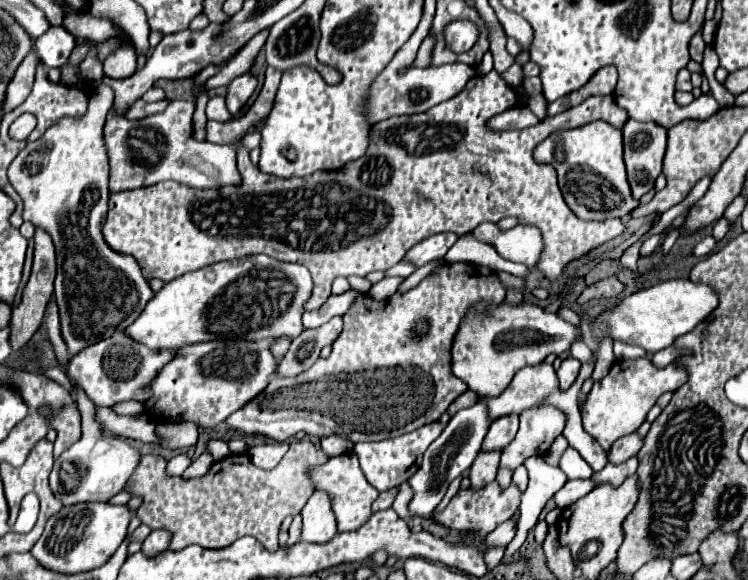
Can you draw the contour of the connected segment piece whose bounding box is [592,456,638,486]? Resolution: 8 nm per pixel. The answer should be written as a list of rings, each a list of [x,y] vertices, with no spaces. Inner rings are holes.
[[[632,456],[632,458],[628,458],[624,464],[608,464],[602,472],[596,472],[596,474],[592,476],[592,480],[594,480],[596,484],[610,482],[610,484],[618,486],[618,484],[622,484],[628,476],[632,476],[632,474],[636,472],[636,468],[638,468],[638,458]]]

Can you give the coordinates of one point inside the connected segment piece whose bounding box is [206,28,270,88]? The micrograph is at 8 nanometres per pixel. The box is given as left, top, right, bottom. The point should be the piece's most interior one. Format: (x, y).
(243, 61)

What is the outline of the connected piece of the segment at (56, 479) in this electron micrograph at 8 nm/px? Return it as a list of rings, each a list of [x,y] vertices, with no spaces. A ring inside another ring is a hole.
[[[72,382],[72,386],[76,390],[76,402],[82,410],[82,436],[76,444],[72,444],[56,458],[50,474],[50,488],[54,490],[56,498],[62,500],[64,506],[72,506],[78,502],[110,500],[114,494],[124,490],[128,478],[140,462],[140,452],[134,446],[124,442],[122,438],[104,436],[100,422],[96,422],[96,406],[86,398],[86,394],[76,382]]]

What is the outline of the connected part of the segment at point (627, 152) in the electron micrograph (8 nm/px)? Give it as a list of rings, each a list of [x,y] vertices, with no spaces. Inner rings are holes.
[[[628,120],[622,128],[624,134],[624,162],[628,182],[634,198],[642,198],[654,188],[662,172],[662,158],[666,150],[666,128],[656,122]]]

